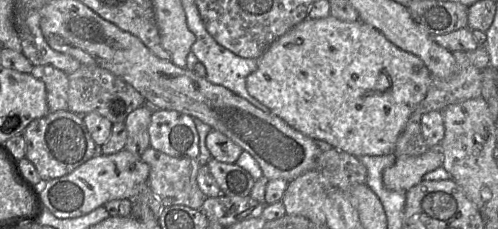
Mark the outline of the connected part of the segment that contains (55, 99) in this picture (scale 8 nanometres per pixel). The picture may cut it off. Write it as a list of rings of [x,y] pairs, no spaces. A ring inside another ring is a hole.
[[[52,65],[34,66],[31,75],[44,82],[49,112],[68,110],[68,75]]]

